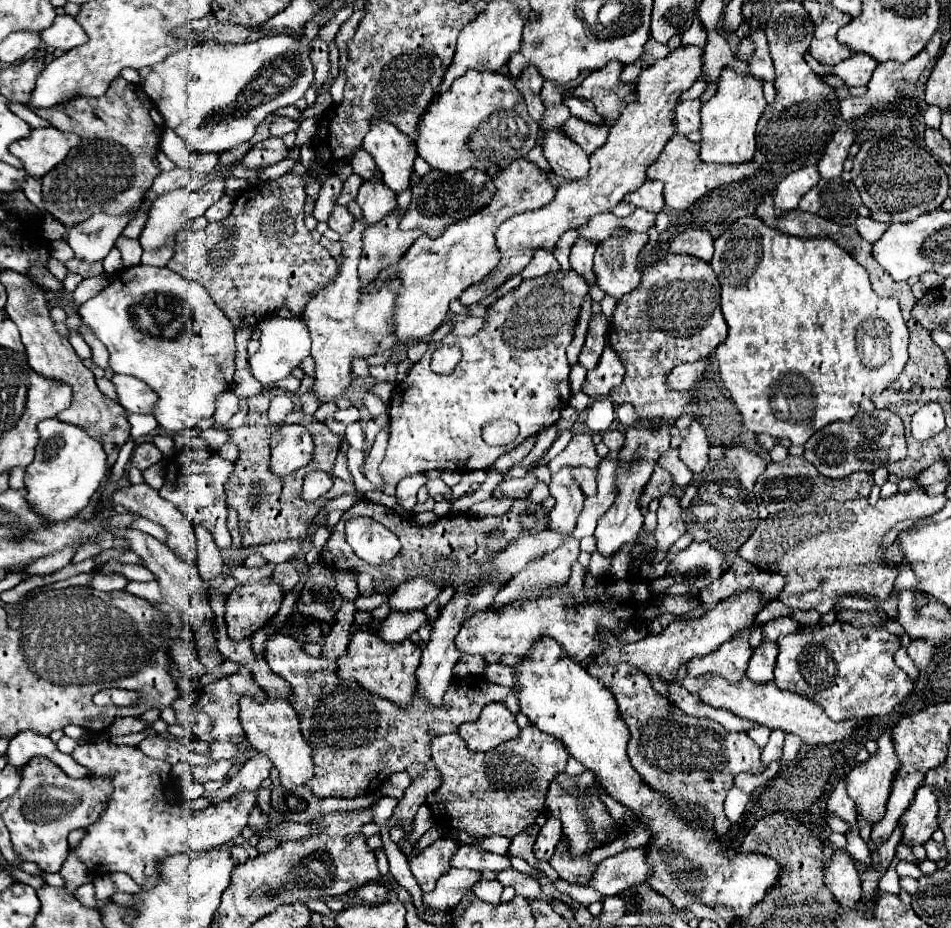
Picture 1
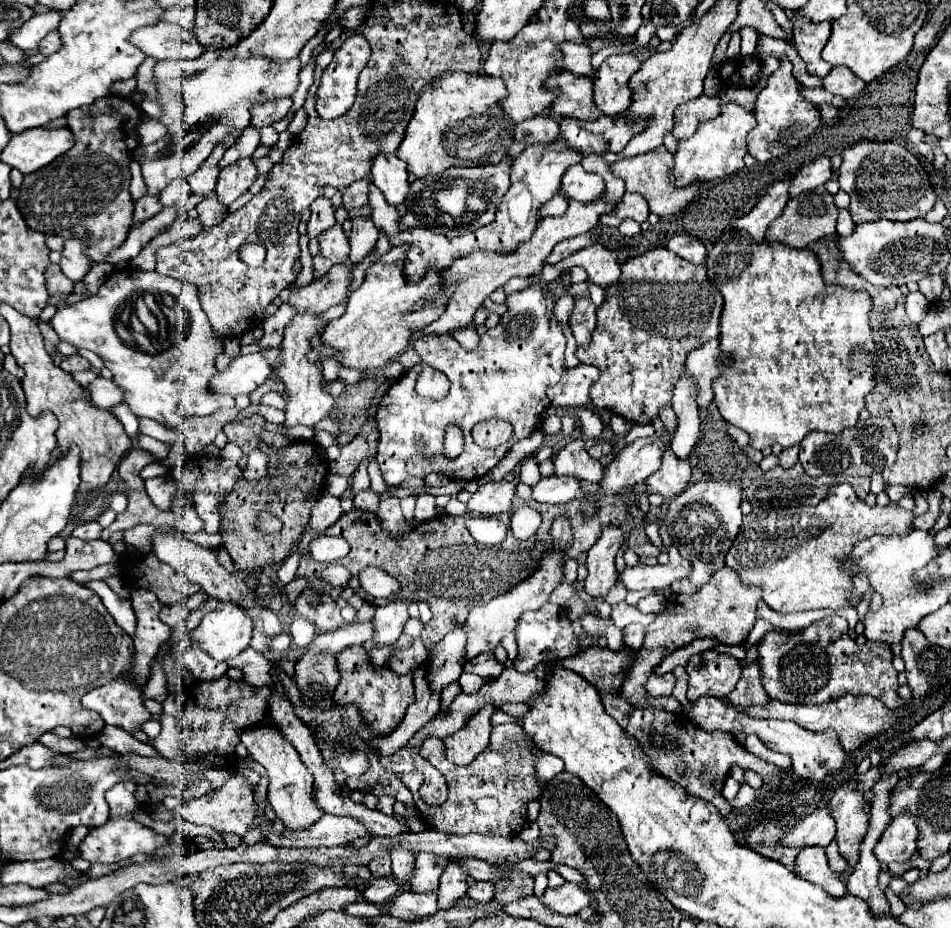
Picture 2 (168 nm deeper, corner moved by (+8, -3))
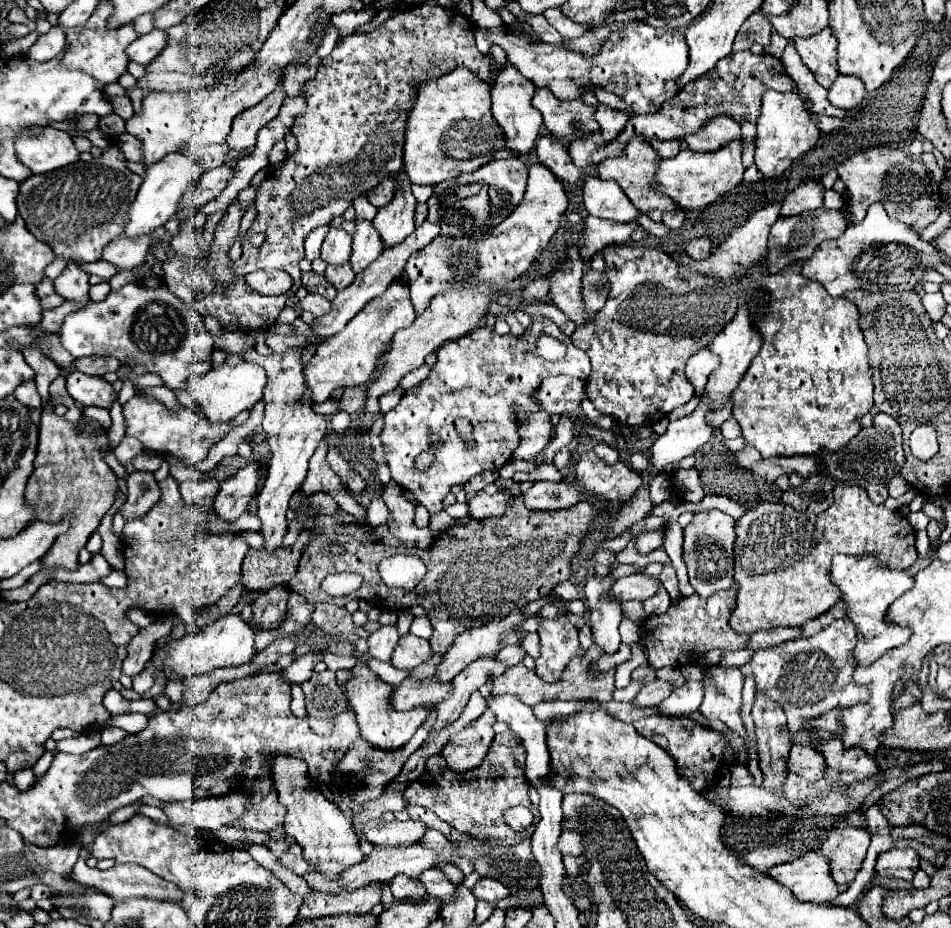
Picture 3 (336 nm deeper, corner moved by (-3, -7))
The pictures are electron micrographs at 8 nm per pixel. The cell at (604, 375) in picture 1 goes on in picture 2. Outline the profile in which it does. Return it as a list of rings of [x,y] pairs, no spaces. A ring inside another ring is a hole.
[[[576,365],[574,369],[568,369],[558,385],[546,389],[546,395],[550,397],[552,405],[578,409],[586,407],[588,403],[588,389],[598,379],[598,369],[592,365]]]

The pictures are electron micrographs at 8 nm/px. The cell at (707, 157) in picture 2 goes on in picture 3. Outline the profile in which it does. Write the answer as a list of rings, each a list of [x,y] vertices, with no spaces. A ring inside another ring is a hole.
[[[733,139],[721,149],[709,153],[695,153],[691,149],[683,149],[679,151],[677,157],[661,161],[657,169],[655,189],[669,195],[683,209],[699,209],[703,205],[709,205],[741,183],[745,173],[745,165],[741,161],[743,147],[745,147],[745,139]]]

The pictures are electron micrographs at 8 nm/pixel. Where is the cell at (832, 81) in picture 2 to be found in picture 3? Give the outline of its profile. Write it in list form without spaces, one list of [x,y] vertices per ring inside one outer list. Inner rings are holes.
[[[839,75],[833,83],[833,87],[829,89],[829,101],[841,109],[853,109],[855,105],[859,105],[863,101],[865,93],[867,93],[867,89],[861,83],[861,79],[853,77],[853,75]]]

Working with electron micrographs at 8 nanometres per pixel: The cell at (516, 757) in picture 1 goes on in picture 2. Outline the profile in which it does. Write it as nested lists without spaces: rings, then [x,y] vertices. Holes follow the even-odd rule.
[[[518,723],[496,725],[490,735],[490,745],[470,765],[458,767],[444,755],[444,743],[440,737],[428,737],[420,749],[420,755],[432,763],[448,783],[448,799],[442,805],[426,805],[416,802],[428,827],[442,833],[468,835],[500,835],[516,837],[526,825],[526,803],[540,797],[538,781],[534,779],[534,757],[528,751],[528,739]]]

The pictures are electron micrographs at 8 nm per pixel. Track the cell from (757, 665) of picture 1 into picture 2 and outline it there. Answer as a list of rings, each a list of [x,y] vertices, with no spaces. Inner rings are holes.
[[[750,663],[742,669],[742,677],[736,689],[728,695],[728,701],[736,707],[750,707],[750,705],[766,705],[770,697],[766,695],[760,683],[760,667],[758,663]]]

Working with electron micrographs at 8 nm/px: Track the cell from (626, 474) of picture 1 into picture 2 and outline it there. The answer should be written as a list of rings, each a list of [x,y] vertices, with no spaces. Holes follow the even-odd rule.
[[[604,527],[596,545],[588,551],[588,577],[584,579],[584,591],[594,603],[604,601],[610,587],[618,581],[614,555],[624,543],[626,535],[620,527]]]

